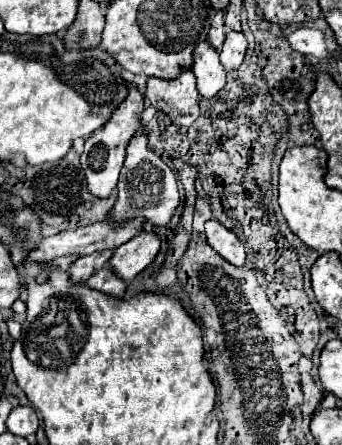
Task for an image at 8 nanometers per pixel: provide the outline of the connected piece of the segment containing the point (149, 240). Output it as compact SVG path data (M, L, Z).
M142 231L122 247L118 247L110 259L112 269L120 279L132 281L140 271L144 271L160 251L160 237L154 231Z

